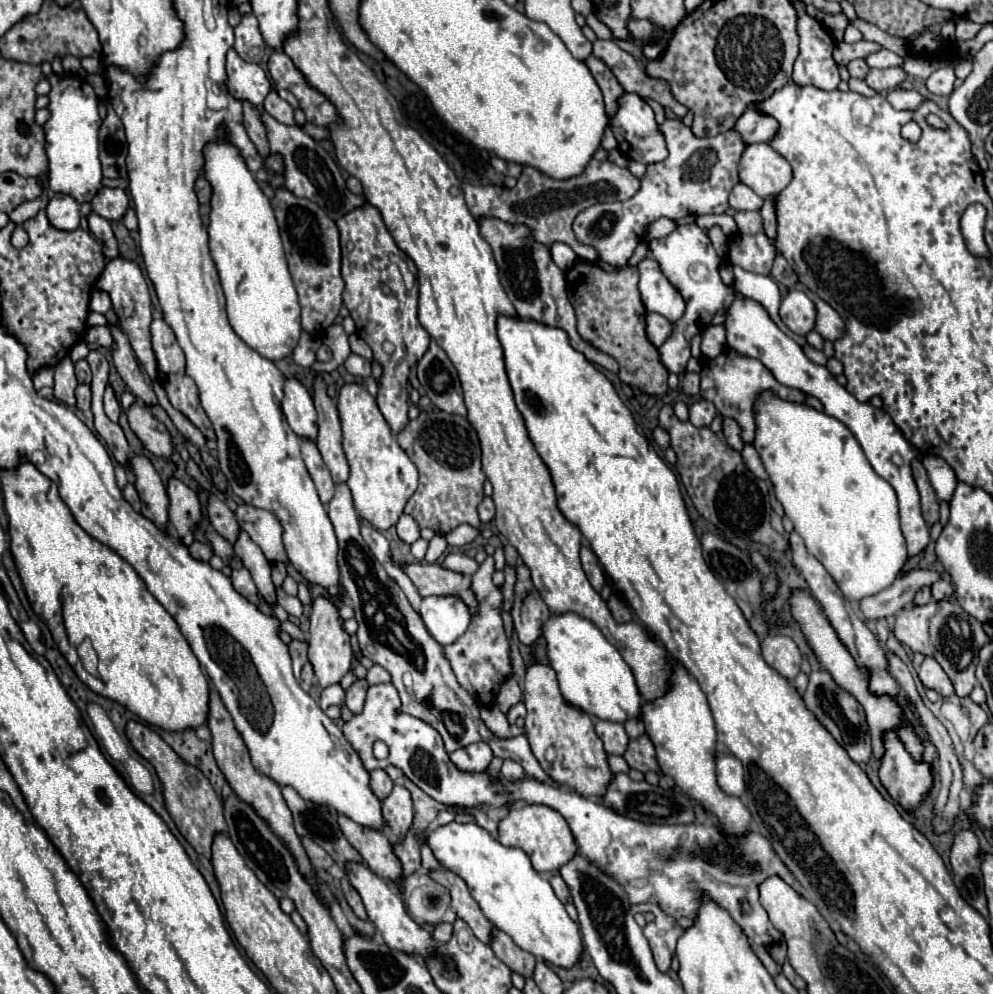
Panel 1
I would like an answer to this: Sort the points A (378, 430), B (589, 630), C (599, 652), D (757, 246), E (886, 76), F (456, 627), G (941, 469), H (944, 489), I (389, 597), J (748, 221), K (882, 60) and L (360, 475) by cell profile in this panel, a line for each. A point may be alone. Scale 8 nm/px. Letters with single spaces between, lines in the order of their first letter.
A L
B C
D
E
F
G H
I
J
K

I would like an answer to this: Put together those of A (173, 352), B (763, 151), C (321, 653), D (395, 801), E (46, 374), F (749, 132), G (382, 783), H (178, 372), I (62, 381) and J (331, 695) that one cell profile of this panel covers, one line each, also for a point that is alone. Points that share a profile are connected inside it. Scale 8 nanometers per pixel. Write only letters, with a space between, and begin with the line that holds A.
A H
B
C
D
E
F
G
I
J

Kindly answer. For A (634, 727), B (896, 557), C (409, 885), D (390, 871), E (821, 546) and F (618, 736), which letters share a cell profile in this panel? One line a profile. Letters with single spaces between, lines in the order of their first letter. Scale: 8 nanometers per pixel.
A
B E
C
D
F

